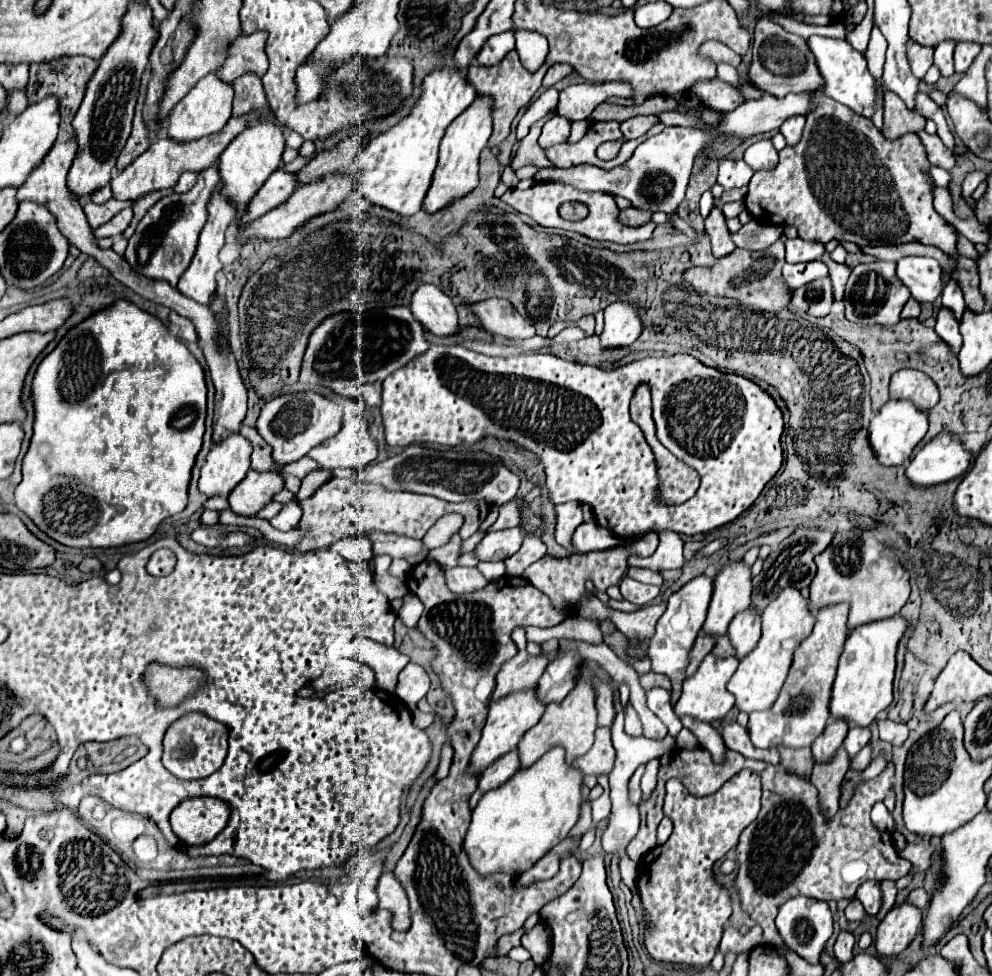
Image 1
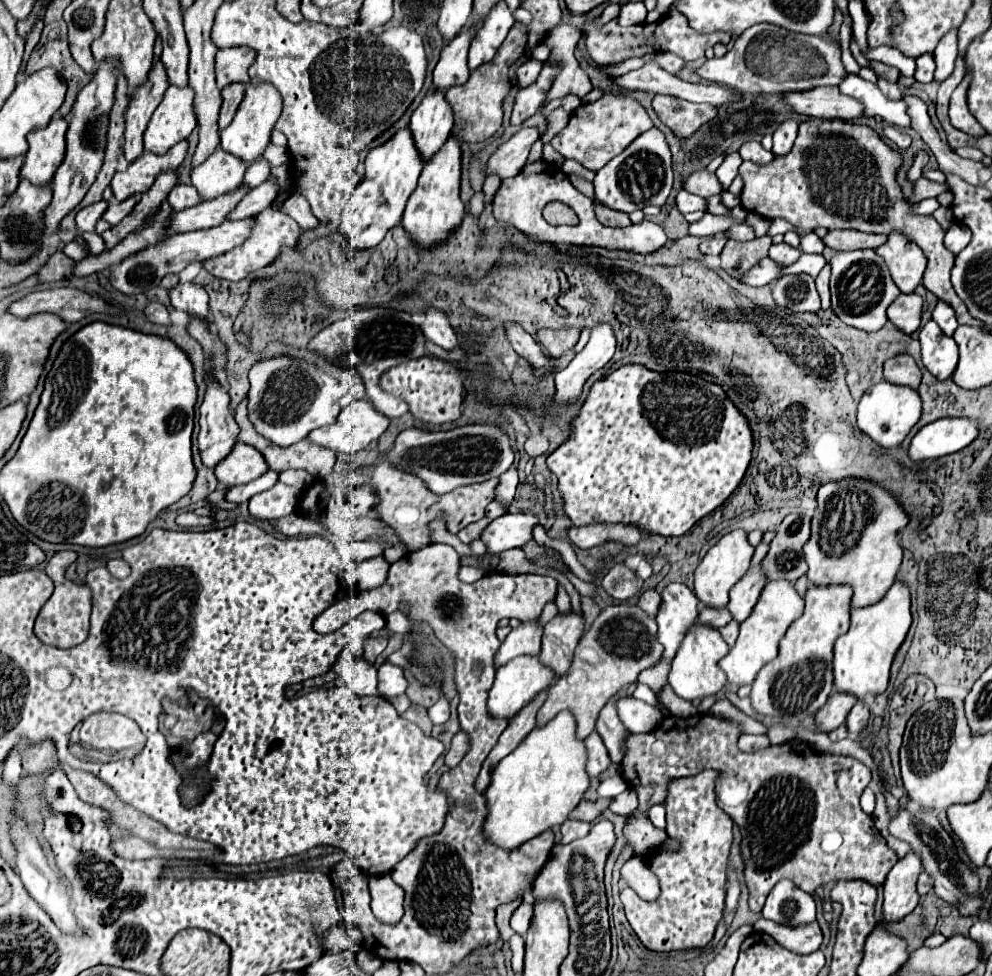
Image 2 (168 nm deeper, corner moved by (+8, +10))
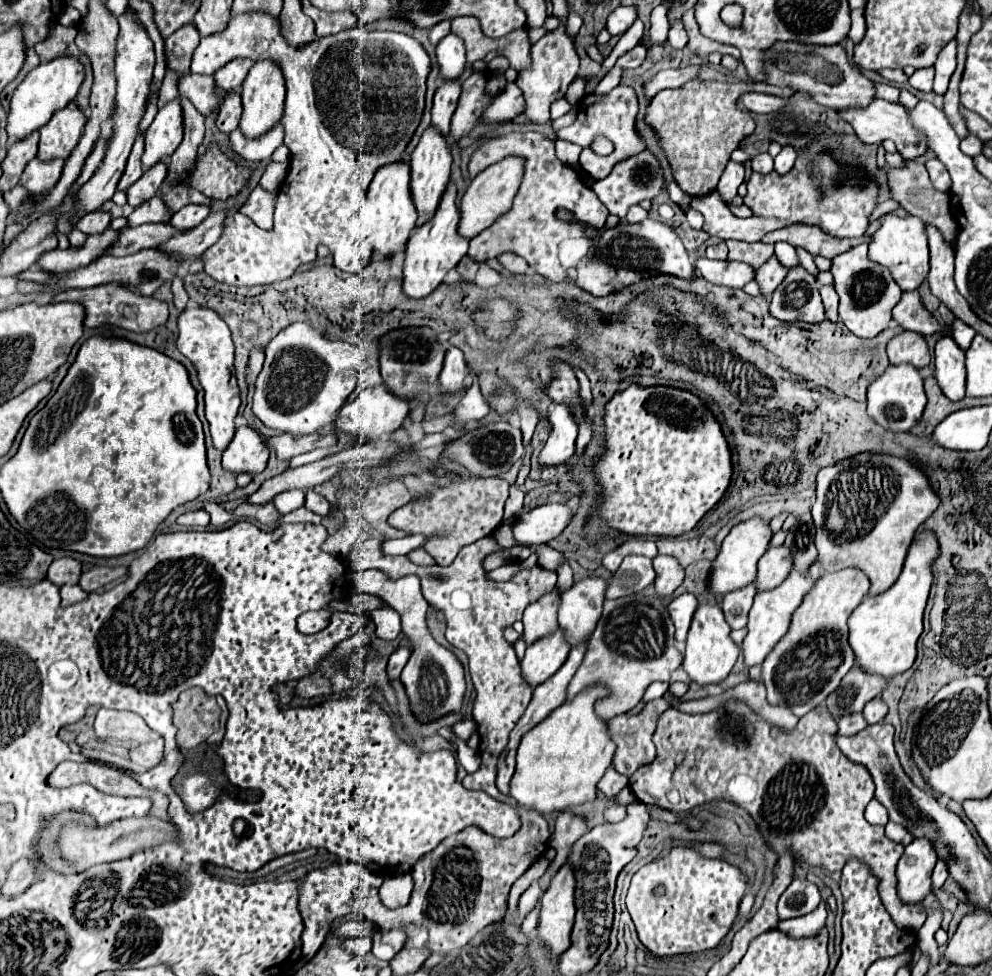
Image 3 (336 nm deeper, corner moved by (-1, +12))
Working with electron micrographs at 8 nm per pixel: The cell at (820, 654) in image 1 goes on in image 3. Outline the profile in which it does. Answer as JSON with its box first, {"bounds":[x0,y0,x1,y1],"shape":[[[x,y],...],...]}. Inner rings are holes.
{"bounds":[762,569,870,717],"shape":[[[858,569],[824,573],[804,603],[792,615],[792,623],[782,641],[762,663],[762,679],[770,705],[788,705],[798,717],[818,707],[854,665],[848,645],[848,617],[868,593],[870,581]]]}

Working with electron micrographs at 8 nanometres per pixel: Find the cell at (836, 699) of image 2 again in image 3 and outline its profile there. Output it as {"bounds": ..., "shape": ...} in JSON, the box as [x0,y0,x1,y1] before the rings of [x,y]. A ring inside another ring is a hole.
{"bounds":[826,667,886,721],"shape":[[[852,667],[842,679],[840,687],[826,699],[832,717],[838,721],[842,715],[860,713],[866,701],[880,695],[886,679],[876,675],[864,675],[858,667]]]}

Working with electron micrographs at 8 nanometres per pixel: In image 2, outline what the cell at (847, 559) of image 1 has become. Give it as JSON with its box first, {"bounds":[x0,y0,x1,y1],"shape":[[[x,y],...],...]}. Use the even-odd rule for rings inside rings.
{"bounds":[805,479,909,607],"shape":[[[841,479],[823,483],[817,491],[817,509],[811,519],[811,537],[805,543],[805,561],[809,565],[807,577],[813,585],[831,585],[847,583],[853,587],[853,607],[867,607],[877,603],[893,585],[897,569],[901,565],[903,549],[897,543],[897,529],[903,529],[909,523],[909,515],[899,505],[897,497],[885,487],[865,481],[865,479]]]}

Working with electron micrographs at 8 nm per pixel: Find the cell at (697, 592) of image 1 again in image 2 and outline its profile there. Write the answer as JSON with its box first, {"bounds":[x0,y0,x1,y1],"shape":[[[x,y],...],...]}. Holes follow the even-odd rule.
{"bounds":[657,583,699,659],"shape":[[[673,583],[665,587],[657,615],[659,641],[665,647],[665,659],[675,657],[681,637],[685,637],[689,625],[697,621],[697,603],[699,599],[693,595],[693,591],[689,591],[687,585]]]}

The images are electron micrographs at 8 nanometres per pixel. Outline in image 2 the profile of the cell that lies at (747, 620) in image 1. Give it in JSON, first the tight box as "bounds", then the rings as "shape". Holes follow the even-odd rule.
{"bounds":[727,565,767,623],"shape":[[[761,565],[749,567],[749,571],[741,577],[741,581],[735,583],[735,587],[731,589],[729,605],[727,605],[729,611],[733,613],[735,621],[741,623],[751,615],[751,611],[753,611],[761,591],[763,591],[765,583],[767,583],[767,577],[765,577]]]}

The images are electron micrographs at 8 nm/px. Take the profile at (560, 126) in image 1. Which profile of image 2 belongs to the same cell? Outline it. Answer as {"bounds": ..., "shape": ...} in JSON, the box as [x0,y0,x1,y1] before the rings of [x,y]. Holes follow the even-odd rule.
{"bounds":[485,129,539,179],"shape":[[[521,129],[509,141],[505,141],[485,163],[485,177],[497,175],[499,179],[509,179],[521,173],[527,163],[527,155],[531,145],[539,139],[537,129]]]}

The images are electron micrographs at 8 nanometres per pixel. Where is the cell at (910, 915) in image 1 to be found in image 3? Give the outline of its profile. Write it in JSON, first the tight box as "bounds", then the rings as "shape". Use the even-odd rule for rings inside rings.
{"bounds":[898,839,936,905],"shape":[[[914,839],[898,861],[898,895],[906,905],[918,905],[932,891],[930,875],[936,865],[936,853],[928,839]]]}

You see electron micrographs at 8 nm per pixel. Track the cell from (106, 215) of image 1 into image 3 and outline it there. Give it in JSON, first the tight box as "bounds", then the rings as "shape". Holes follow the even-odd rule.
{"bounds":[76,211,112,235],"shape":[[[92,211],[92,213],[86,213],[78,223],[76,227],[88,235],[94,235],[94,233],[102,233],[108,229],[108,223],[110,223],[112,215],[108,211]]]}

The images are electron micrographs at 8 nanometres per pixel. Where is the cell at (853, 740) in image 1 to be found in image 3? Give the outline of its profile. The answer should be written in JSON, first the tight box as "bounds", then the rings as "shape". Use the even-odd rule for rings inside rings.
{"bounds":[862,697,888,725],"shape":[[[874,697],[872,701],[868,701],[866,707],[864,707],[864,711],[862,711],[866,723],[870,723],[870,725],[872,723],[880,723],[886,713],[888,713],[888,707],[884,705],[884,701],[880,697]]]}

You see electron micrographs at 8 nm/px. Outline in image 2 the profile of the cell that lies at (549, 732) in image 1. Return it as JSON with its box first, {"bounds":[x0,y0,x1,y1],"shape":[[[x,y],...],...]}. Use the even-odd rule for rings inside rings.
{"bounds":[537,603,663,737],"shape":[[[629,603],[605,607],[575,649],[575,657],[567,673],[577,673],[577,681],[569,683],[567,677],[559,677],[555,687],[551,687],[547,701],[539,709],[537,727],[545,725],[557,713],[567,709],[577,719],[577,737],[589,737],[595,729],[599,711],[613,699],[613,695],[633,685],[641,671],[659,663],[661,655],[663,647],[657,641],[657,623],[653,617],[643,613],[643,609],[639,609],[637,605]]]}

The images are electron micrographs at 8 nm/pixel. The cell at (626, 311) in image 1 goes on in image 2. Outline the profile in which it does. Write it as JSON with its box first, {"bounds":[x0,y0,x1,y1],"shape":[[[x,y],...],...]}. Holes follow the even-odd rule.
{"bounds":[555,323,615,405],"shape":[[[603,323],[591,331],[591,339],[581,353],[561,371],[555,373],[555,403],[569,405],[581,395],[583,383],[601,367],[609,363],[615,353],[613,327]]]}

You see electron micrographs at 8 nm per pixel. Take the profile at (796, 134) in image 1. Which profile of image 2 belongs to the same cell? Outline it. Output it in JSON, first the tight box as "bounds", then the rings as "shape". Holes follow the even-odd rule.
{"bounds":[771,121,797,157],"shape":[[[785,121],[785,125],[781,125],[781,129],[777,129],[777,133],[773,133],[773,149],[771,153],[775,157],[787,155],[793,147],[793,141],[797,137],[797,123],[795,121]]]}

